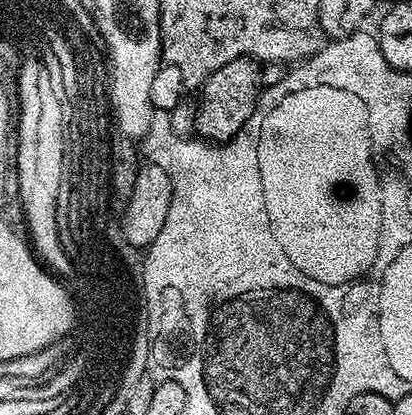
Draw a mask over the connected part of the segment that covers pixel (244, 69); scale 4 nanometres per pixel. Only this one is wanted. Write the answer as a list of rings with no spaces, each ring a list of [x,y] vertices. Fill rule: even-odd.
[[[253,57],[232,59],[232,63],[224,63],[220,71],[212,71],[200,90],[202,102],[199,100],[196,105],[197,136],[211,143],[231,141],[240,127],[248,123],[262,88],[262,69]]]

